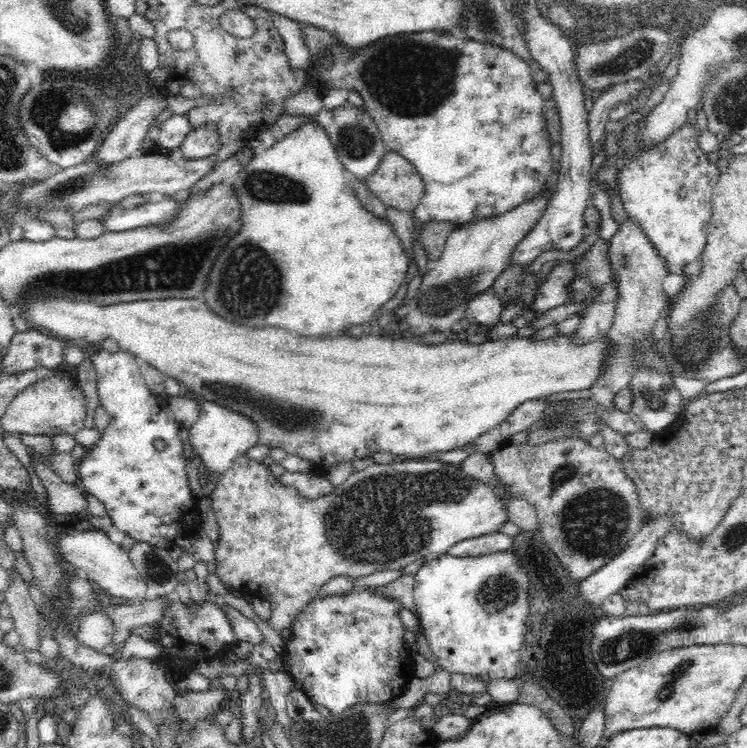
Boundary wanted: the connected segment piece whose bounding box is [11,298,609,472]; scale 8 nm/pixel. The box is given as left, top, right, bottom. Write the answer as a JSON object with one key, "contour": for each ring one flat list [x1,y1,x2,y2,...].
{"contour":[[34,298,34,300,30,300,30,302,26,302,24,306,12,306,11,307,12,316,15,316,19,313,25,318,26,323,30,322,32,324,31,328,34,328,38,331,42,330,50,334,50,336,54,336,57,339,60,339,64,342,68,342,72,345,81,346,101,346,103,340,105,338,111,338,116,341,120,349,124,349,128,351,130,354,133,354,140,362,146,361,149,365,156,367,160,372,163,372,165,376,170,376,176,379,179,383,181,383,183,390,190,390,192,394,198,399,200,402,214,402,228,410,234,410,236,413,240,413,248,419,252,420,252,423,256,425,256,431,260,431,260,438,258,438,257,444,266,444,266,446,270,446,270,449,280,448,284,449,286,453,294,455,296,457,300,457,302,460,308,460,313,463,316,467,319,467,322,472,325,470,332,468,332,466,336,466,340,464,342,461,356,461,357,459,366,459,367,457,372,458,374,453,377,452,387,452,396,456,396,460,400,458,401,460,406,459,435,459,434,455,437,452,448,452,455,449,460,449,462,446,466,445,472,440,476,440,478,436,482,436,482,434,486,434,499,426,506,418,510,417,510,414,520,406,520,404,524,404,524,402,528,402,528,400,538,400,546,398,549,395,559,394,563,392,574,392,581,391,586,389,591,389,592,384,598,380,598,377,603,373,603,360,609,351,609,340,607,340,607,334,604,334,602,338,596,338,596,340,592,340,592,342,586,342,586,344,575,344,575,332,570,332,570,334,555,334,554,337,549,339,544,339,541,341,530,341,530,336,528,337,517,337,517,335,508,337,505,339,495,339,495,340,486,340,480,344,471,344,467,343,466,340,460,341,456,339,452,342,444,342,433,345,426,345,414,342,408,342,408,340,404,339,404,335,399,335,396,339,386,338,386,336,362,336,360,340,358,338,350,338,350,335,346,336,336,336,336,338,304,338,304,336,298,336,298,334,292,334,292,332,288,332,288,330,280,330,280,328,276,328,275,326,240,326,240,324,234,324,234,322,228,322,228,320,224,320,224,318,220,318,220,316,216,316,216,314,212,314,210,310,208,310,208,306,202,302,202,300,194,300,187,298,168,298,168,299,156,299,156,300,136,300,136,302,116,302,116,304,110,304,108,306,98,306,95,302,76,302,70,298]]}

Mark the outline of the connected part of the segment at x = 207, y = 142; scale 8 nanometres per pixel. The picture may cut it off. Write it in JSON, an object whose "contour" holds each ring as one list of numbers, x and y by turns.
{"contour":[[215,122,198,126,185,136,181,144,183,158,208,158,217,154,220,146,219,134]]}

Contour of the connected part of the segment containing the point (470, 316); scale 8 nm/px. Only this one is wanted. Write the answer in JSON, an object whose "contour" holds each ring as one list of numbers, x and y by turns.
{"contour":[[491,290,481,292,467,304,466,320,476,326,484,325,493,328,500,322,500,312,502,312,503,305,500,297]]}

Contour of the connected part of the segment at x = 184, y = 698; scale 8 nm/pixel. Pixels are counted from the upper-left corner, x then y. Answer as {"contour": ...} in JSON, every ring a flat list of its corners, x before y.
{"contour":[[215,687,209,691,177,691,174,701,177,715,187,720,187,726,194,728,200,718,213,715,219,710,220,702,226,698,226,691]]}

